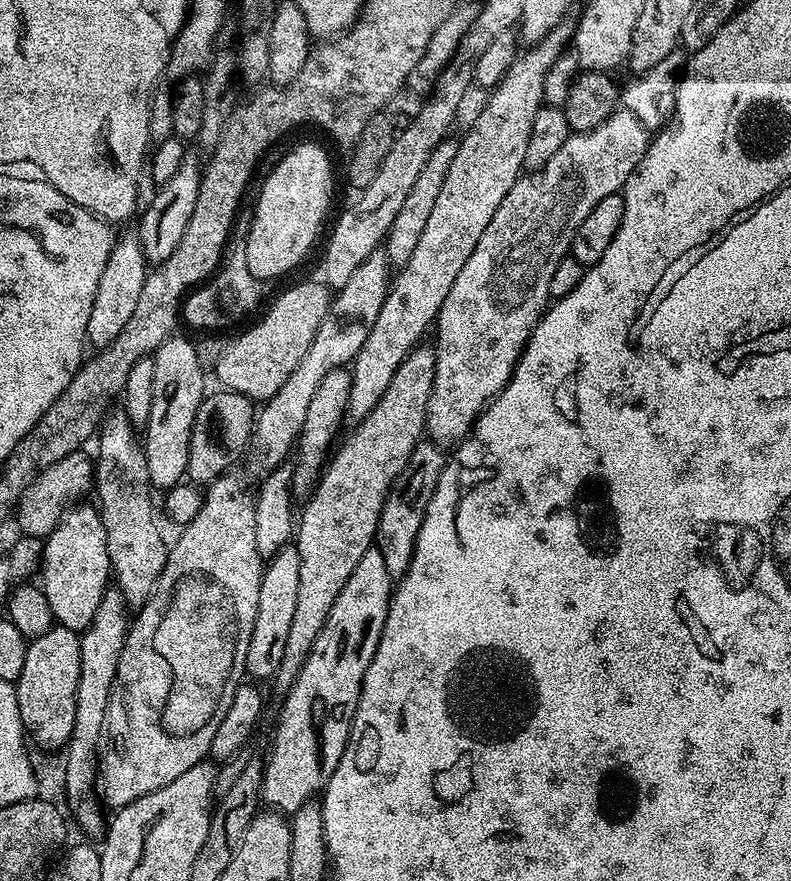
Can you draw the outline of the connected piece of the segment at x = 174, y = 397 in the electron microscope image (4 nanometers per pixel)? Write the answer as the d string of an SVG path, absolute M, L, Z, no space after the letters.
M180 335L169 336L152 356L153 402L149 420L142 428L142 443L146 454L146 470L150 470L150 482L156 490L167 490L185 479L190 458L190 434L194 430L198 406L206 395L200 356L195 346Z

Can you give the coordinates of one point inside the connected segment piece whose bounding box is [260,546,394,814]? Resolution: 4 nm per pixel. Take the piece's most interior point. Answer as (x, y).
(312, 731)

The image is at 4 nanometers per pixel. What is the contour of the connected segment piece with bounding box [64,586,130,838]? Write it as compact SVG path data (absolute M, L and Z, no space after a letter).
M109 586L104 592L102 602L98 602L94 622L90 622L90 626L80 636L78 694L74 710L74 730L66 745L68 761L64 764L64 788L68 791L68 804L72 807L71 819L74 824L76 819L77 826L86 835L97 838L103 837L106 832L105 809L97 792L98 753L101 751L102 737L108 723L108 703L112 697L112 687L116 685L118 658L124 649L124 639L128 637L129 627L130 609L124 602L124 596L119 588Z

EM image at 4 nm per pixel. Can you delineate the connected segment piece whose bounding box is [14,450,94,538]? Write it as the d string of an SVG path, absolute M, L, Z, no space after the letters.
M81 450L66 454L58 462L54 462L46 470L36 473L34 482L22 494L20 503L14 509L14 521L21 528L23 535L28 538L47 538L54 529L60 517L69 506L83 501L84 496L94 488L94 460L87 451Z

